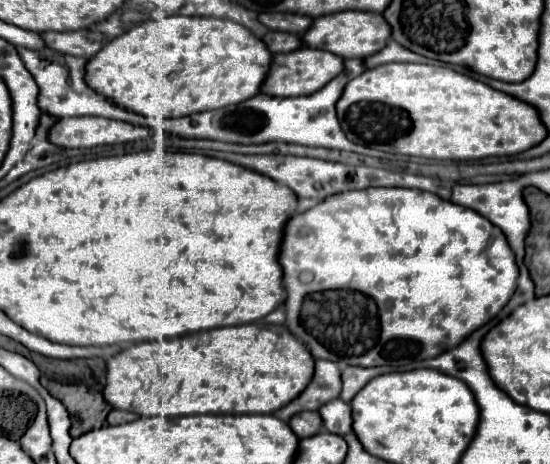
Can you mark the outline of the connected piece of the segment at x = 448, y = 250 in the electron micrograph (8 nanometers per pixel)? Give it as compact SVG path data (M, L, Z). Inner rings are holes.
M366 188L366 190L352 190L346 194L334 194L322 202L318 202L314 208L296 214L290 218L280 250L280 264L284 268L284 286L288 292L286 308L288 308L288 320L286 328L302 340L314 358L324 358L338 362L340 368L344 366L408 366L412 362L436 358L444 350L452 350L454 346L460 346L474 330L488 324L492 318L498 316L498 312L508 304L516 290L518 282L518 266L514 252L508 246L506 236L498 226L494 226L490 220L482 218L478 212L458 206L454 202L442 200L440 196L432 192L410 188ZM306 274L312 274L312 282L306 282Z

